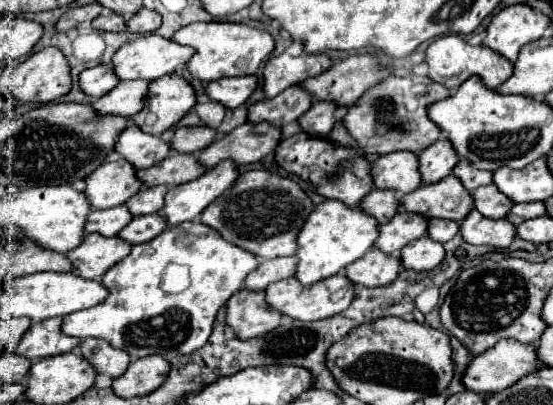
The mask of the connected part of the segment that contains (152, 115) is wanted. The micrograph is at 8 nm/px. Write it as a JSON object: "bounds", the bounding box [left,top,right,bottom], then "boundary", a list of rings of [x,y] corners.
{"bounds":[134,74,196,136],"boundary":[[[168,74],[150,82],[148,104],[134,116],[134,122],[144,132],[160,136],[170,126],[176,126],[194,104],[196,92],[192,84],[178,74]]]}

